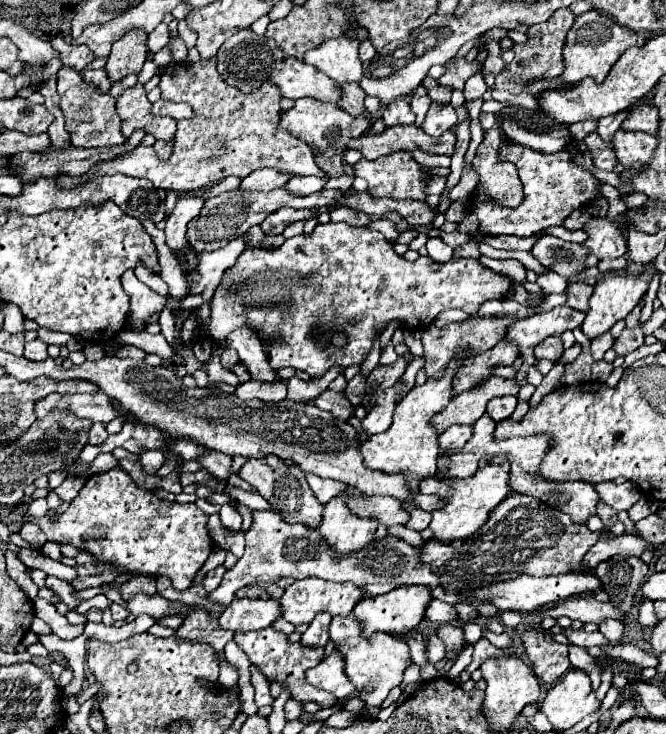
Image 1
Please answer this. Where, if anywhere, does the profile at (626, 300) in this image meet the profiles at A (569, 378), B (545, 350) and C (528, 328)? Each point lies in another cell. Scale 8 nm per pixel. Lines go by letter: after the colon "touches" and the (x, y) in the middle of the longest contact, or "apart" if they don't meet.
A: touches (584, 334)
B: apart
C: touches (583, 320)

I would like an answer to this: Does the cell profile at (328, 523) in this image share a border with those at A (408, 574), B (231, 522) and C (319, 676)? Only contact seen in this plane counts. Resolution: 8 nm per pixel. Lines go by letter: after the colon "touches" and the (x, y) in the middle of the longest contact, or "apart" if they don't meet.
A: touches (334, 548)
B: apart
C: apart

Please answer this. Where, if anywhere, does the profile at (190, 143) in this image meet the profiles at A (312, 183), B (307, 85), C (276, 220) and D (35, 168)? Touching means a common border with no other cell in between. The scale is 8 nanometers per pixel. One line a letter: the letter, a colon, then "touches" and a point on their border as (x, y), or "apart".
A: touches (310, 175)
B: touches (239, 88)
C: apart
D: touches (74, 176)

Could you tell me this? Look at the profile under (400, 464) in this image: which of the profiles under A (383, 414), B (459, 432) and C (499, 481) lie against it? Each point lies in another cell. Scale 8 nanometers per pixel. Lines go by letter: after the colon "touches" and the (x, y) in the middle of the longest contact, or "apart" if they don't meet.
A: touches (389, 426)
B: touches (438, 443)
C: touches (422, 479)

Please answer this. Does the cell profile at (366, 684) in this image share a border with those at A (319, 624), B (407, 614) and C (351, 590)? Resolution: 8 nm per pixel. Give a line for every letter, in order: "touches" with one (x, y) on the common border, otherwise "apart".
A: touches (329, 627)
B: touches (374, 631)
C: touches (342, 615)

